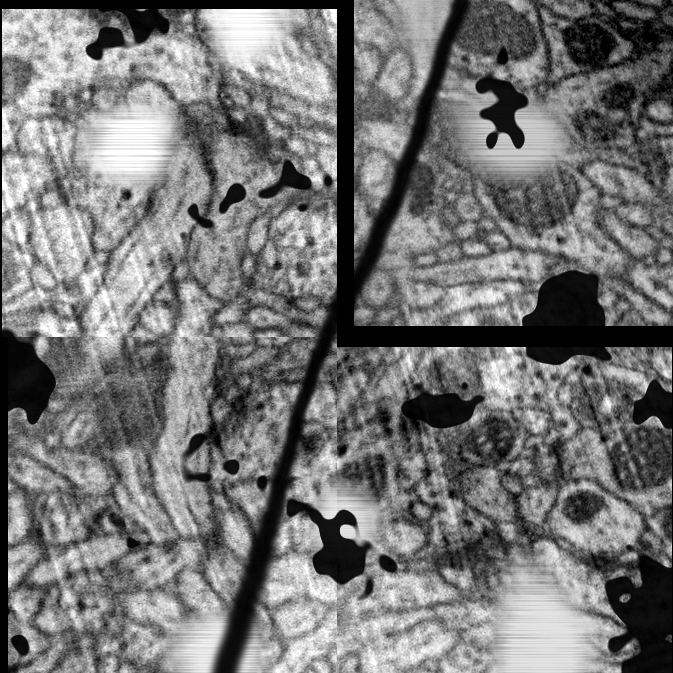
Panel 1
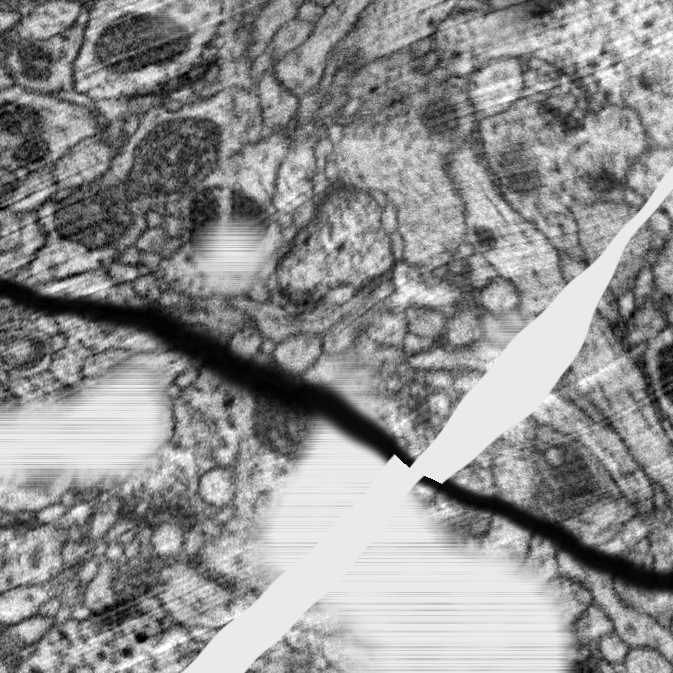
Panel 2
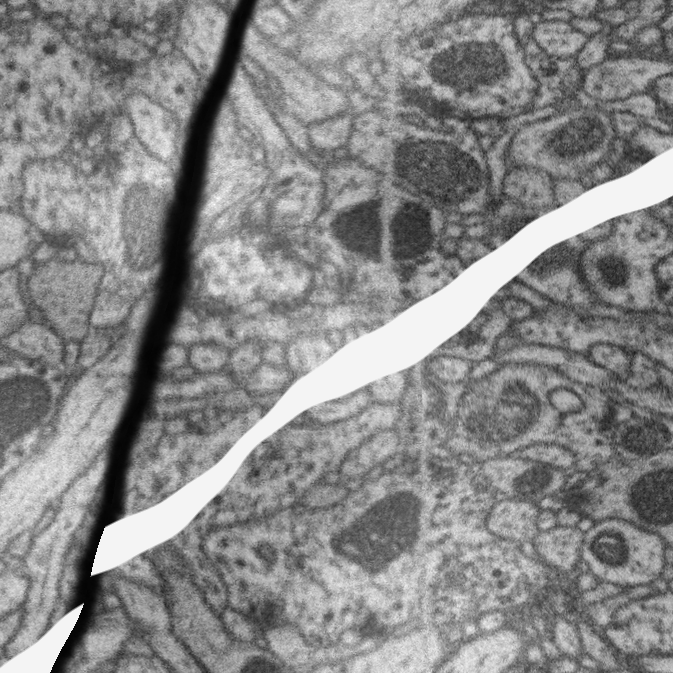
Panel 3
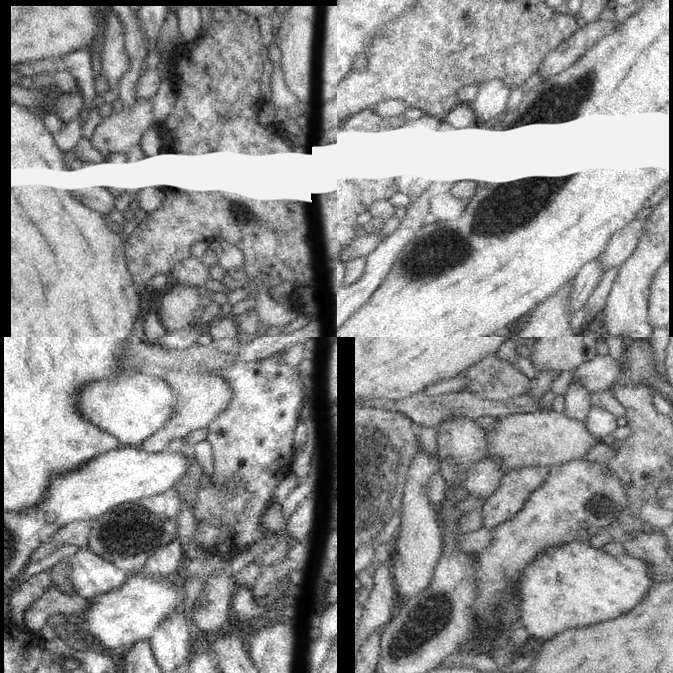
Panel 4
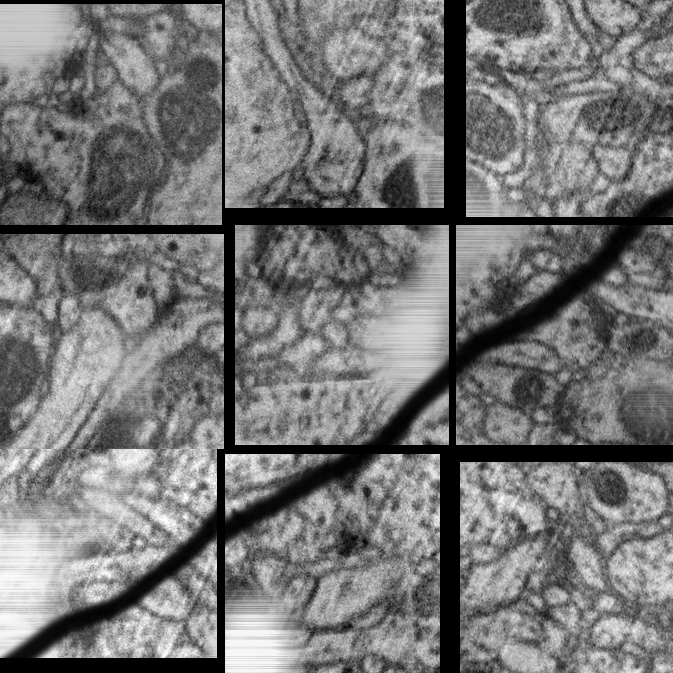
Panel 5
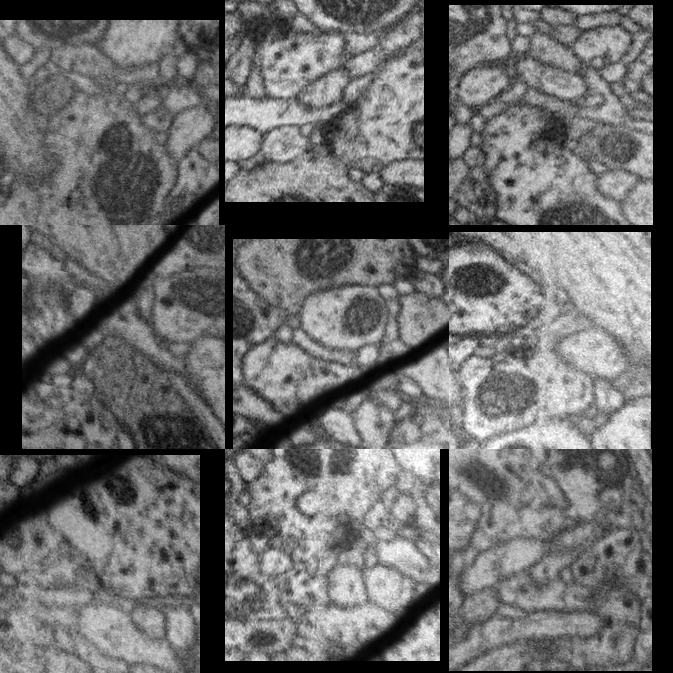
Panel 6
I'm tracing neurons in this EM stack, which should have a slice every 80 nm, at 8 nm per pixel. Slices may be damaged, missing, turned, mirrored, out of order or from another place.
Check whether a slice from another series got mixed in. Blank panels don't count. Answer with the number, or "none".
4

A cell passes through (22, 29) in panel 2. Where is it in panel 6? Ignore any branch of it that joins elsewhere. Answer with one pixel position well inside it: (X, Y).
(603, 46)

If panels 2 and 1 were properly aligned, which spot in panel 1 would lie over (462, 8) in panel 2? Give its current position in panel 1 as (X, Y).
(183, 31)

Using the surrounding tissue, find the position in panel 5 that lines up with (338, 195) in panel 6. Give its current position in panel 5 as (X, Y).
(598, 389)

